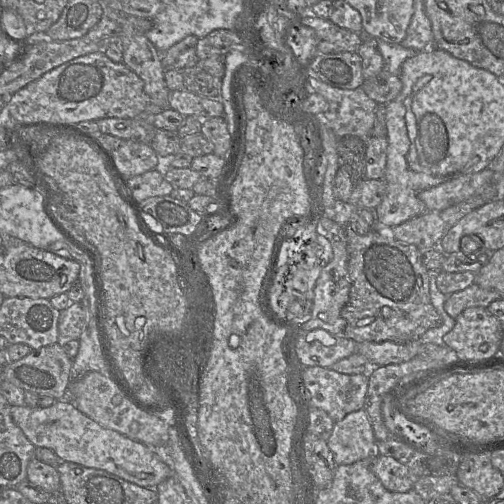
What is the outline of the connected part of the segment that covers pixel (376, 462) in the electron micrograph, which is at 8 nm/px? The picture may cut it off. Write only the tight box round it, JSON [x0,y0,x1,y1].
[371,455,419,492]

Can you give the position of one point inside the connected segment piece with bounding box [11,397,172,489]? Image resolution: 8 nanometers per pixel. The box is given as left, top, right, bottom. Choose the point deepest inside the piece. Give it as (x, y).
(74, 437)

